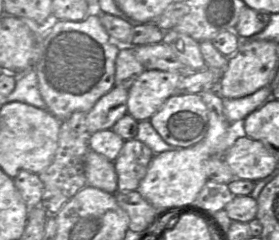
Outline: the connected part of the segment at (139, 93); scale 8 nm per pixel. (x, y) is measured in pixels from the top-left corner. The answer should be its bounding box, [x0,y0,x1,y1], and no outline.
[127,69,181,121]

